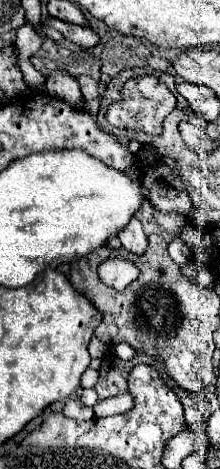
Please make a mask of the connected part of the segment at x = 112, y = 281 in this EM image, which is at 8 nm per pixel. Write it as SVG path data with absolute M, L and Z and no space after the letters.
M119 256L117 258L107 258L105 262L99 264L101 282L105 282L107 286L111 286L115 290L127 288L137 276L139 276L137 264L127 260L127 258L119 258Z

